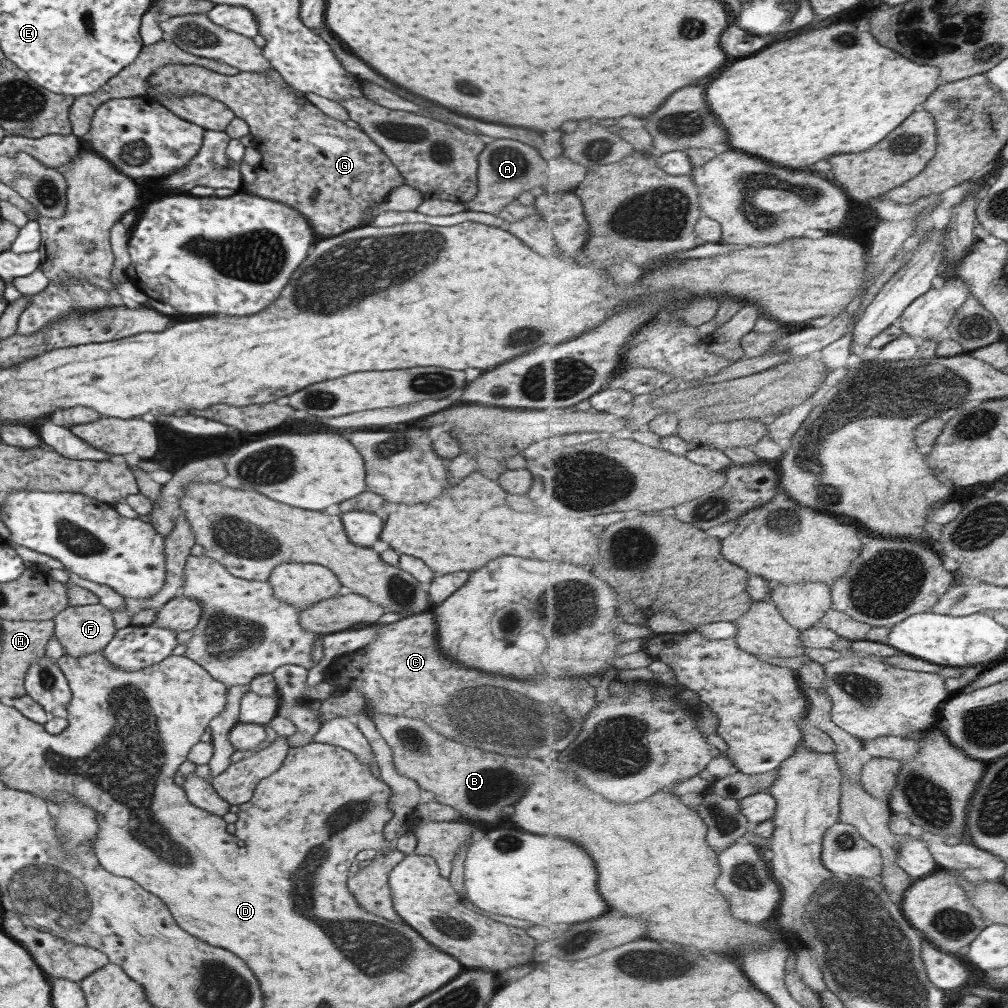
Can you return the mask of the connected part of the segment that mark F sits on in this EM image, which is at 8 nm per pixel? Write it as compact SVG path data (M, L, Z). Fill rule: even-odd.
M99 602L68 606L52 622L64 654L75 658L101 652L116 632L112 613Z

